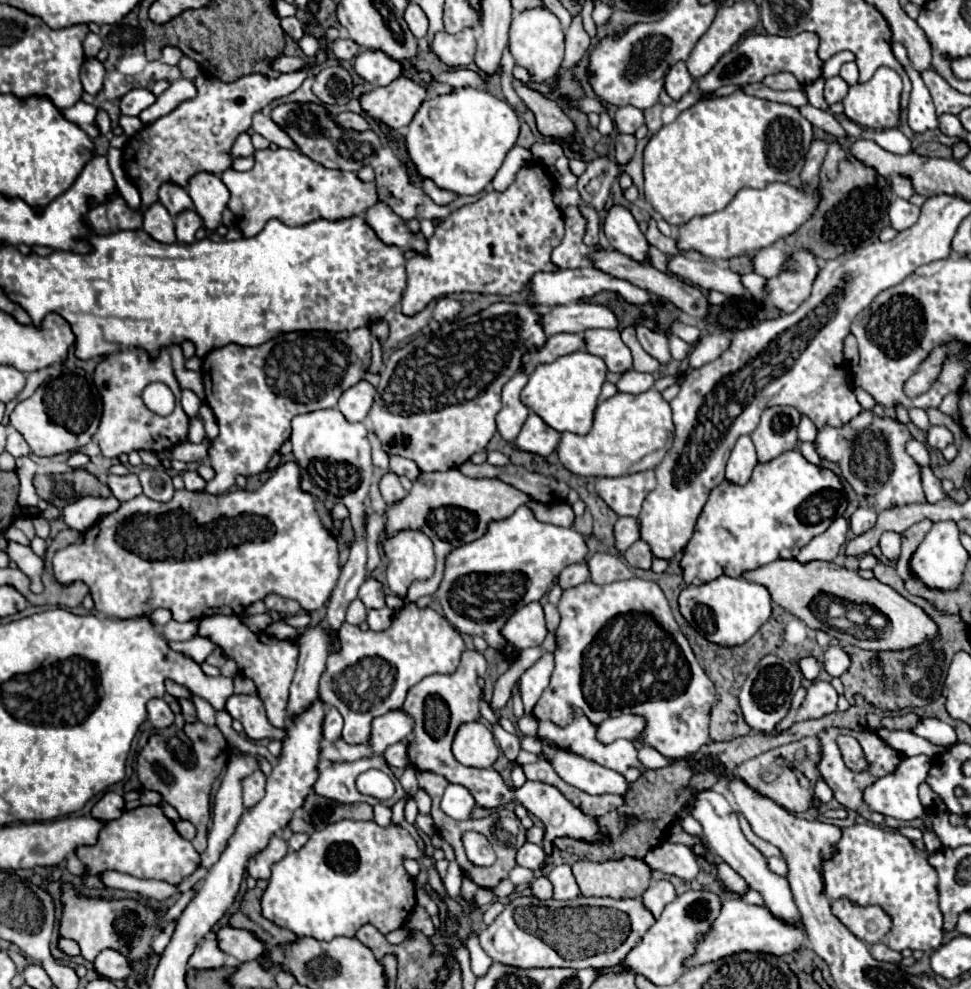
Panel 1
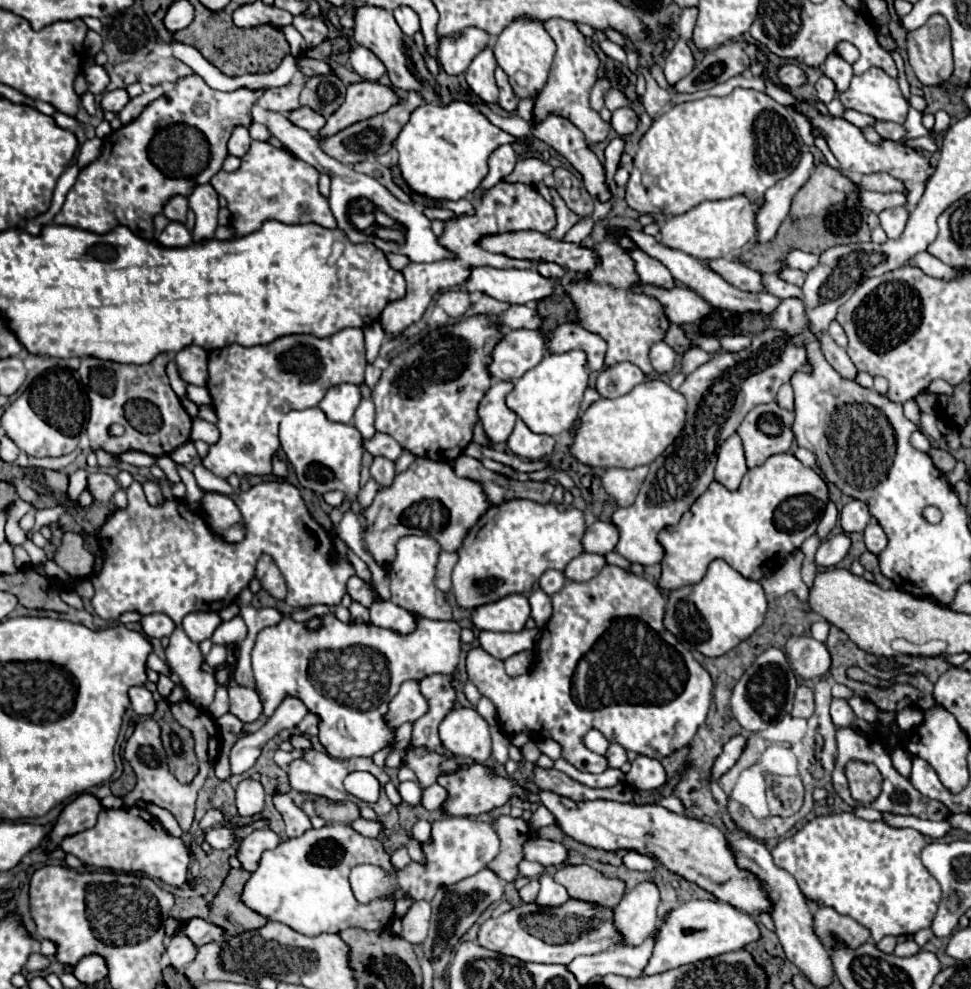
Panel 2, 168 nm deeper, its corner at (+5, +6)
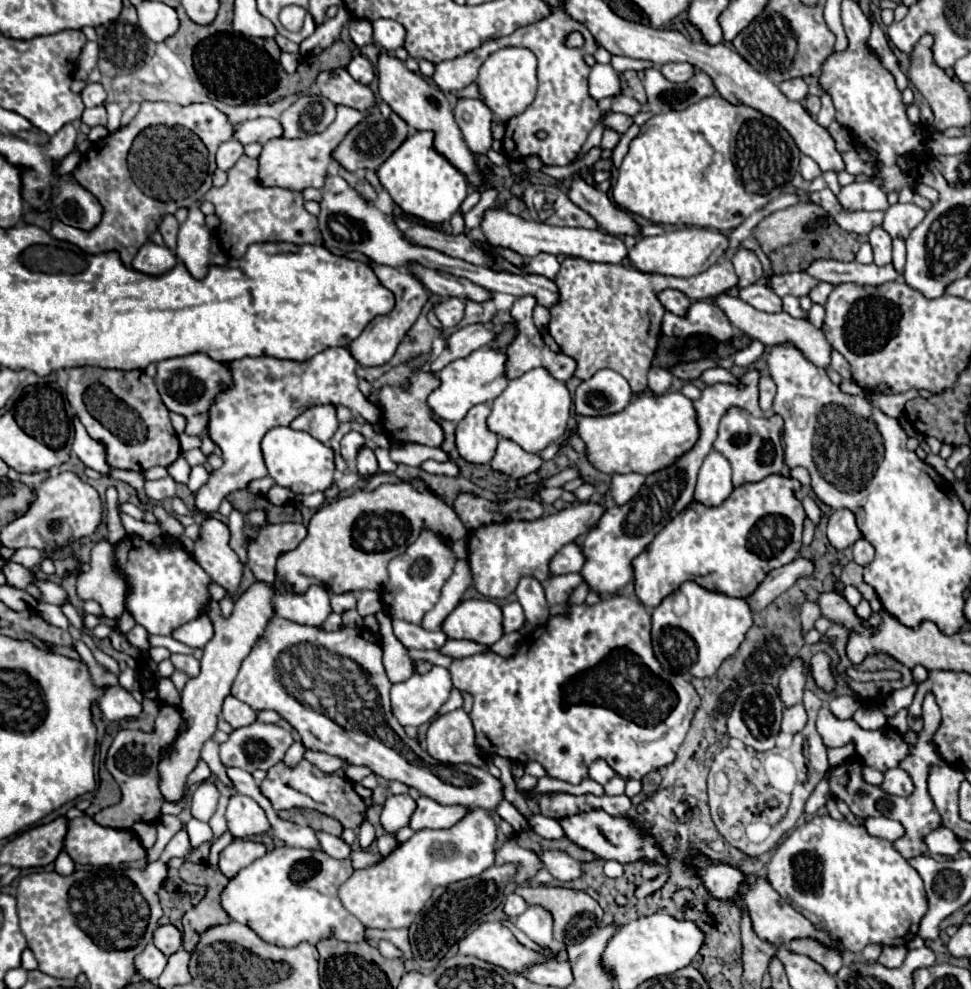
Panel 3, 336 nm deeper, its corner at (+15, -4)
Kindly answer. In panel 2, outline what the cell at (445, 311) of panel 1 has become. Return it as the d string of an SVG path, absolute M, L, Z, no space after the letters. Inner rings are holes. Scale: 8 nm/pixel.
M450 290L450 292L442 292L440 296L438 296L438 300L436 300L436 306L440 306L448 316L462 316L466 310L468 310L468 306L470 306L470 298L468 298L468 294L464 294L464 292L454 292L454 290Z

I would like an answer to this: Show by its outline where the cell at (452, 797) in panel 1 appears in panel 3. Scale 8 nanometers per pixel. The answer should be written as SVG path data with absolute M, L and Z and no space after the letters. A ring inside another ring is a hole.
M404 794L404 796L388 796L382 804L380 824L388 834L396 834L400 828L408 826L408 818L412 816L412 810L416 808L416 802Z

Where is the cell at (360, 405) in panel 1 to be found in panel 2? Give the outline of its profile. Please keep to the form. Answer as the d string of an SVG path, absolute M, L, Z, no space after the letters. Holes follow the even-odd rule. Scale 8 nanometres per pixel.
M338 384L328 390L328 394L318 404L318 408L322 408L326 416L330 416L330 420L348 424L354 418L360 400L362 394L356 384Z

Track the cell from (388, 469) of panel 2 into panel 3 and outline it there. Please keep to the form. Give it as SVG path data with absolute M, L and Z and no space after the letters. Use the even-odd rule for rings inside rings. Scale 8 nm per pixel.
M362 446L356 456L356 468L360 476L372 476L378 472L378 462L374 456L374 450L370 446Z

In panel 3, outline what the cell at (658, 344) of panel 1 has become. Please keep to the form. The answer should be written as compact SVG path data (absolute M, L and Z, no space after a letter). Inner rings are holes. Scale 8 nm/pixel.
M652 368L648 372L648 388L654 394L666 394L670 384L672 384L672 374L668 370L664 370L664 368Z

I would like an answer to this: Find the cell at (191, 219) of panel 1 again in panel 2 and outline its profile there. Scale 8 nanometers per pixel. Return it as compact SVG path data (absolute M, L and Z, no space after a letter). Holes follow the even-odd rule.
M170 222L158 236L158 244L166 244L166 248L184 248L192 244L192 234L182 222Z

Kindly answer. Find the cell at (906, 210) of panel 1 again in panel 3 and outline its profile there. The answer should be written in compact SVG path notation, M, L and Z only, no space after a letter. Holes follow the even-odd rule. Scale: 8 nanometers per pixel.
M874 228L868 234L868 242L874 250L874 264L876 266L886 266L892 262L892 238L888 238L888 234L884 234L884 228Z

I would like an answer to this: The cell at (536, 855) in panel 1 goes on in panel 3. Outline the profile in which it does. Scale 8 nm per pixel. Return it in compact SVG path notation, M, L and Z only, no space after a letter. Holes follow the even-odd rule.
M546 850L542 852L542 862L548 868L548 872L558 878L560 882L570 882L576 880L584 874L582 864L574 858L570 858L568 854L564 854L562 850Z

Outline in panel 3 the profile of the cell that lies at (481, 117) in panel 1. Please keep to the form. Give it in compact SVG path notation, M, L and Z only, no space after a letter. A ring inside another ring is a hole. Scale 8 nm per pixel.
M414 132L404 140L404 146L396 150L378 170L378 180L392 200L406 212L416 218L422 218L430 224L442 224L458 212L460 204L466 198L468 182L466 178L432 146L432 132Z

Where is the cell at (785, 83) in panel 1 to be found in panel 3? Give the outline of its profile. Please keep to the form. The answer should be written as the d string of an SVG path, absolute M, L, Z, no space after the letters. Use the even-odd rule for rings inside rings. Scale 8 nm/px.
M802 78L786 80L786 82L782 82L778 88L780 88L790 100L796 100L796 102L800 102L800 100L804 100L804 98L808 96L808 86L806 86L806 82L804 82Z

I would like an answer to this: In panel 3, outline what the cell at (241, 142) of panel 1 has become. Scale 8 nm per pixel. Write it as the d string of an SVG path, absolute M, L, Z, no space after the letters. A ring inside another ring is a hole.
M228 140L228 142L224 142L218 148L218 152L216 152L216 164L218 164L220 170L230 170L238 162L238 158L242 154L244 154L244 146L240 142L236 142L236 140Z

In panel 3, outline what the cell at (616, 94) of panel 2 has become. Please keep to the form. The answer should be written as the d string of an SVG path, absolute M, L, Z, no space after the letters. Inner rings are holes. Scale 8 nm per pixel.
M620 94L612 102L612 112L622 112L622 114L628 114L628 116L636 116L640 110L642 110L642 104L628 94Z

